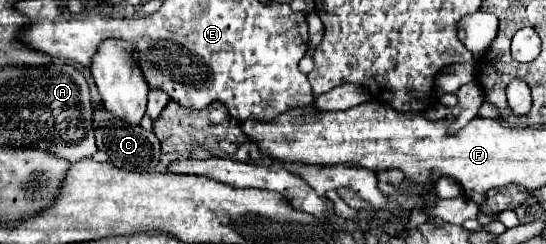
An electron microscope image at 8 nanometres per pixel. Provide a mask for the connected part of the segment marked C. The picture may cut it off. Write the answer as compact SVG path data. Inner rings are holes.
M102 105L94 109L94 133L96 133L96 145L100 151L106 151L110 161L128 171L154 171L160 163L160 141L152 131L144 131L140 125L122 123L122 119L114 119Z

